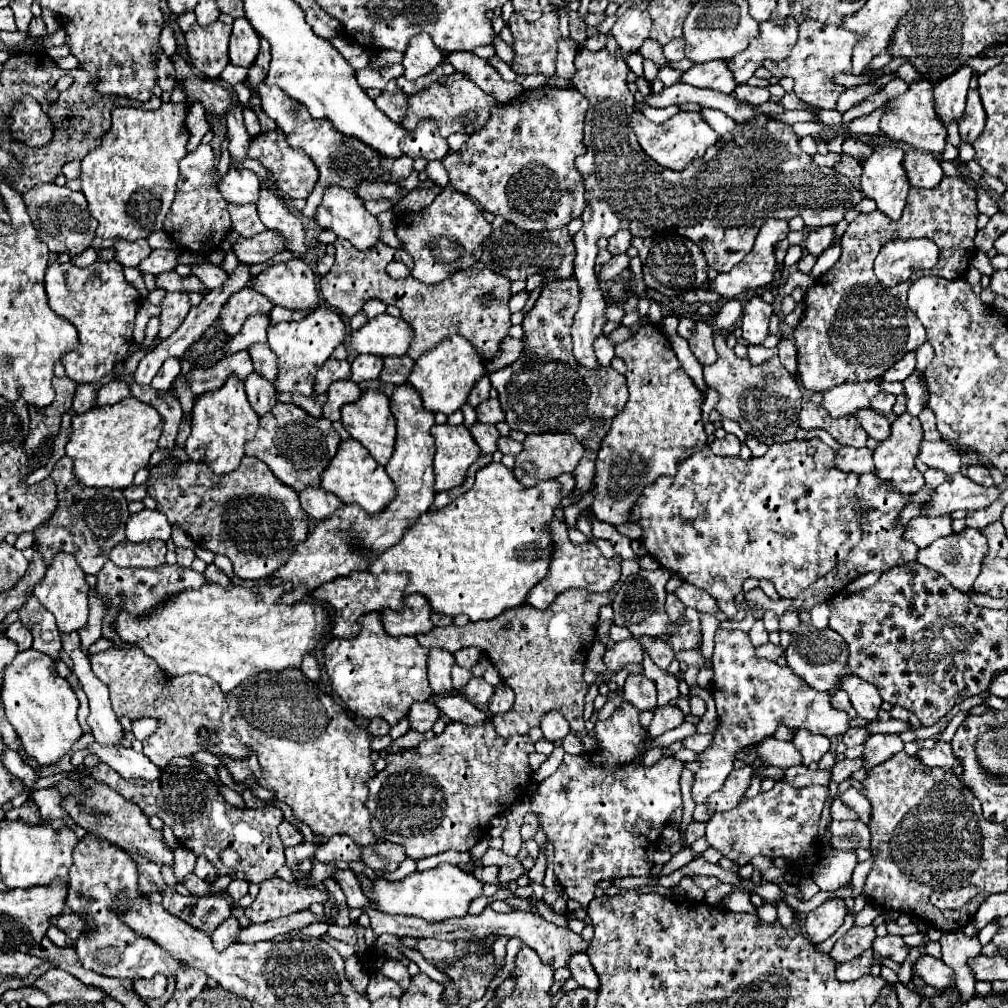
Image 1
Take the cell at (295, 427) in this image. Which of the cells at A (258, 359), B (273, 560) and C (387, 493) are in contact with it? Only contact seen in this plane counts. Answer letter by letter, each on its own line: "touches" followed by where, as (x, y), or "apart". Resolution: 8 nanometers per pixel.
A: apart
B: touches (271, 471)
C: touches (329, 463)

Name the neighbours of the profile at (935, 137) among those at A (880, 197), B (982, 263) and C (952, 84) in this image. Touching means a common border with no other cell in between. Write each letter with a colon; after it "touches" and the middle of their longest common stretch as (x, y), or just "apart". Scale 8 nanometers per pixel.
A: touches (896, 143)
B: apart
C: touches (935, 109)

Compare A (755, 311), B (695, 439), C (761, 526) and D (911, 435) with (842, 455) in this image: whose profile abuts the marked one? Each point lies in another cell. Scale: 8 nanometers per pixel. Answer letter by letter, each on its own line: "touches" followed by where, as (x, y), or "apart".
A: apart
B: apart
C: touches (837, 467)
D: touches (873, 461)

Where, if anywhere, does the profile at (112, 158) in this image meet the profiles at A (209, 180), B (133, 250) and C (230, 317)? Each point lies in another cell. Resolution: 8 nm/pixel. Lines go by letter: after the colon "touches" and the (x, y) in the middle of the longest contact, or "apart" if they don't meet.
A: touches (175, 191)
B: touches (132, 240)
C: apart

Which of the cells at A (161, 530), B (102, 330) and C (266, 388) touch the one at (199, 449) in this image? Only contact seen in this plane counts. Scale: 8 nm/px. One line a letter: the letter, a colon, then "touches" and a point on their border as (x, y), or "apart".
A: apart
B: apart
C: touches (249, 401)

